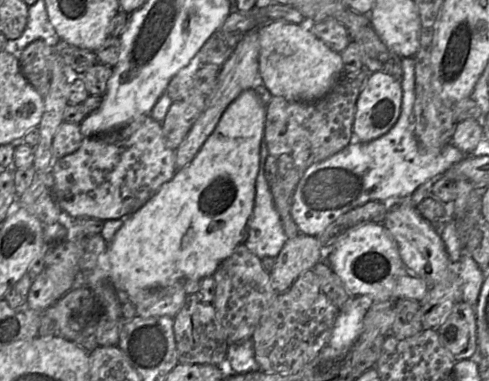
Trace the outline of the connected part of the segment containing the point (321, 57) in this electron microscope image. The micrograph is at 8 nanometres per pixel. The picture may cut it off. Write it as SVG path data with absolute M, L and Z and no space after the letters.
M274 21L259 29L259 74L273 96L312 103L330 92L344 74L341 54L320 40L308 25Z

